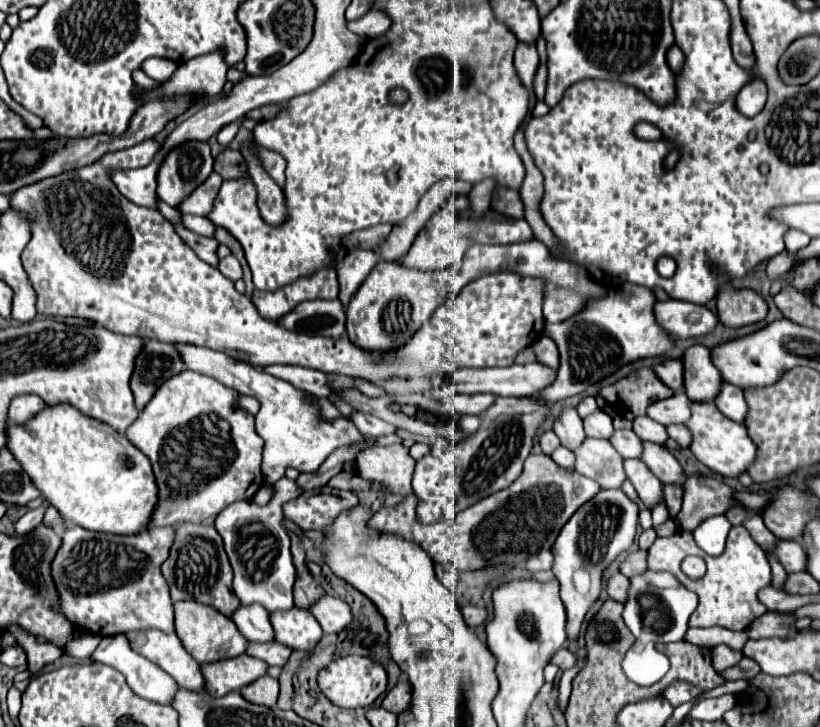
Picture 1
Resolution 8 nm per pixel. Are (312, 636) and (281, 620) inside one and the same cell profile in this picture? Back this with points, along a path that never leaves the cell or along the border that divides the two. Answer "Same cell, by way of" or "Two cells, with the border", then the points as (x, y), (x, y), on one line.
Same cell, by way of (307, 622), (299, 627)

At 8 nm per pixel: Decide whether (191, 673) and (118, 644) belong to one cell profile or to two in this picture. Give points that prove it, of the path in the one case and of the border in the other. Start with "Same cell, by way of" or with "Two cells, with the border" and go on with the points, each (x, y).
Two cells, with the border (126, 634), (133, 651), (143, 655), (143, 657), (152, 661), (155, 665), (162, 667), (163, 671), (169, 673), (182, 688)

